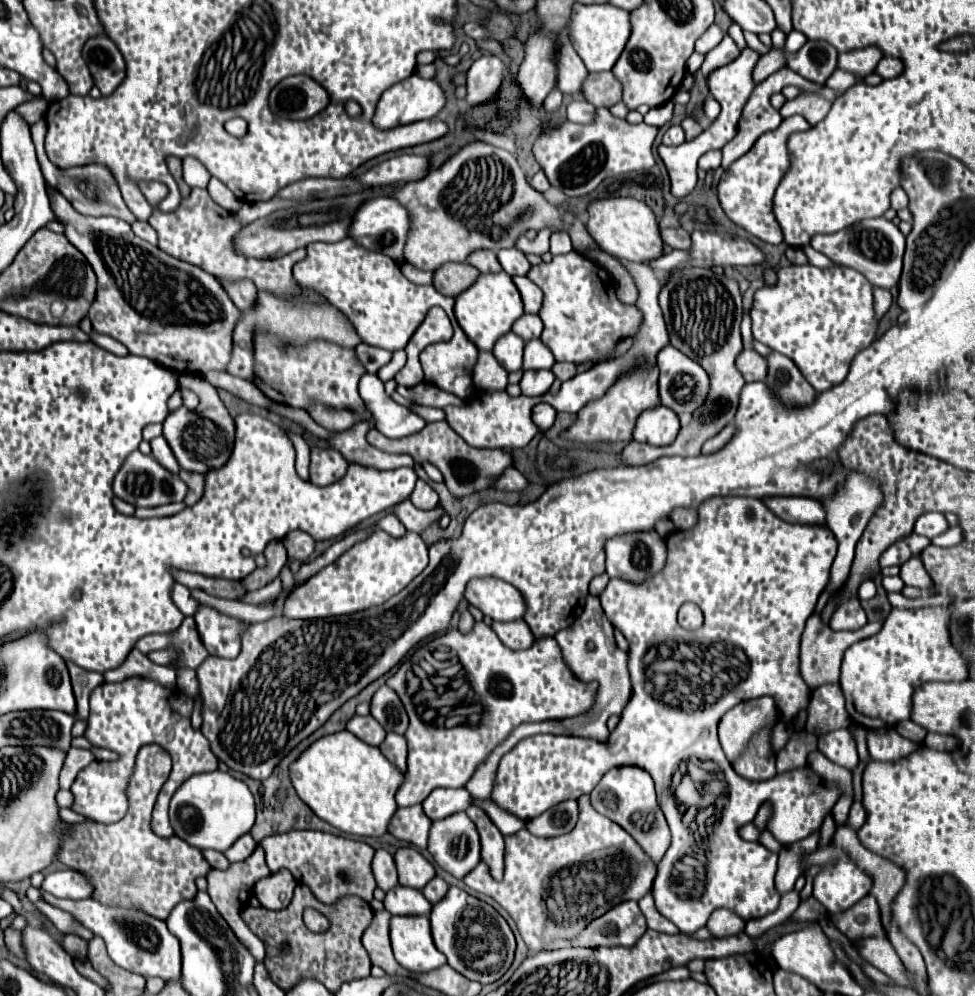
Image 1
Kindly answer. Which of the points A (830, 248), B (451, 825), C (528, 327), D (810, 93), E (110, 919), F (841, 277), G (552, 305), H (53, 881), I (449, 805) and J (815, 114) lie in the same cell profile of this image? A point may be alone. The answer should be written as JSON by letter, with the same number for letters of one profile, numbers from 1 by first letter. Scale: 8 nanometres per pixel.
{"A":1,"B":2,"C":3,"D":4,"E":5,"F":6,"G":7,"H":8,"I":9,"J":4}

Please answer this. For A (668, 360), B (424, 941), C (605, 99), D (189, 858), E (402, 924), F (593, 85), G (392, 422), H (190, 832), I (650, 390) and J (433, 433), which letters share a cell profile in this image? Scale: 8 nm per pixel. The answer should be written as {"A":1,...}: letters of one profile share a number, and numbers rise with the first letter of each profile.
{"A":1,"B":2,"C":3,"D":4,"E":2,"F":3,"G":5,"H":6,"I":7,"J":8}

